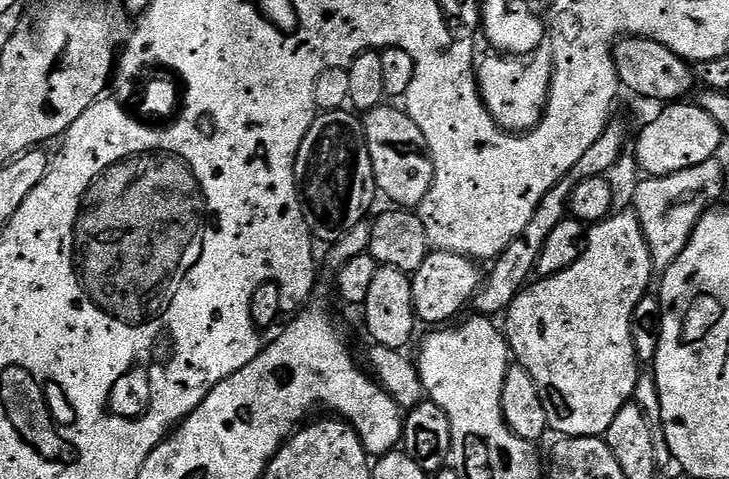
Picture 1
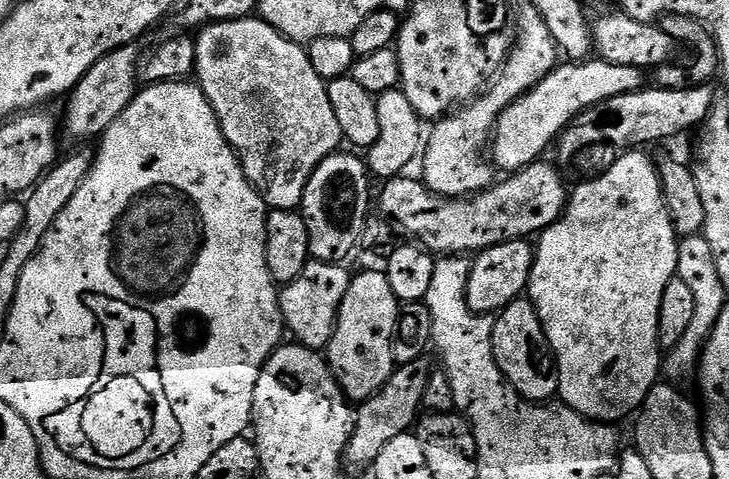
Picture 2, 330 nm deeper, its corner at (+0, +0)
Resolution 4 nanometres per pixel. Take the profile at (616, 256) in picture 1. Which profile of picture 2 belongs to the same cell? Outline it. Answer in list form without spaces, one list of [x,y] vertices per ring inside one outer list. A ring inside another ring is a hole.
[[[628,150],[620,156],[597,180],[589,184],[580,184],[571,189],[568,206],[564,209],[559,220],[554,221],[544,232],[539,233],[534,244],[532,257],[532,273],[528,279],[527,299],[531,300],[536,308],[538,318],[544,327],[544,333],[548,339],[548,345],[552,347],[552,354],[556,357],[556,373],[560,376],[559,399],[573,408],[578,414],[593,422],[616,422],[623,416],[628,416],[637,411],[647,395],[658,383],[658,377],[662,372],[662,349],[658,338],[658,310],[662,306],[662,293],[666,286],[676,275],[676,263],[678,262],[678,237],[672,225],[672,215],[668,213],[668,207],[662,194],[660,185],[660,173],[657,165],[640,150]]]

